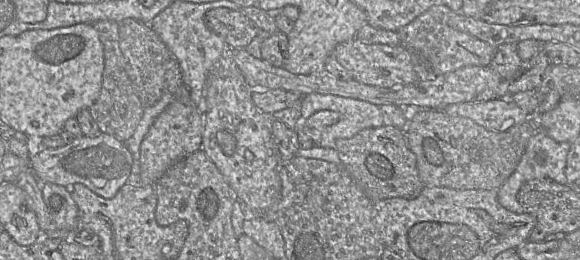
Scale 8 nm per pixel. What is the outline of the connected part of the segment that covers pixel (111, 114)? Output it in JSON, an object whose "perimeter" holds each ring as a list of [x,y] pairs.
{"perimeter":[[[104,20],[92,25],[97,30],[103,46],[104,70],[100,94],[89,109],[102,133],[109,134],[124,142],[134,134],[143,116],[144,106],[134,92],[123,67],[123,57],[118,40],[119,24],[115,21]]]}

